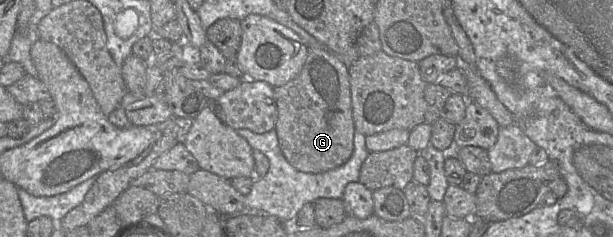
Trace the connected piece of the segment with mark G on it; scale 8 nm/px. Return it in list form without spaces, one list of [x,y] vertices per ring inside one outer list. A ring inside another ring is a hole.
[[[309,48],[300,73],[284,85],[273,87],[278,117],[275,125],[279,146],[287,161],[305,173],[322,173],[346,163],[354,151],[355,124],[352,114],[348,66],[334,53],[321,48]]]

